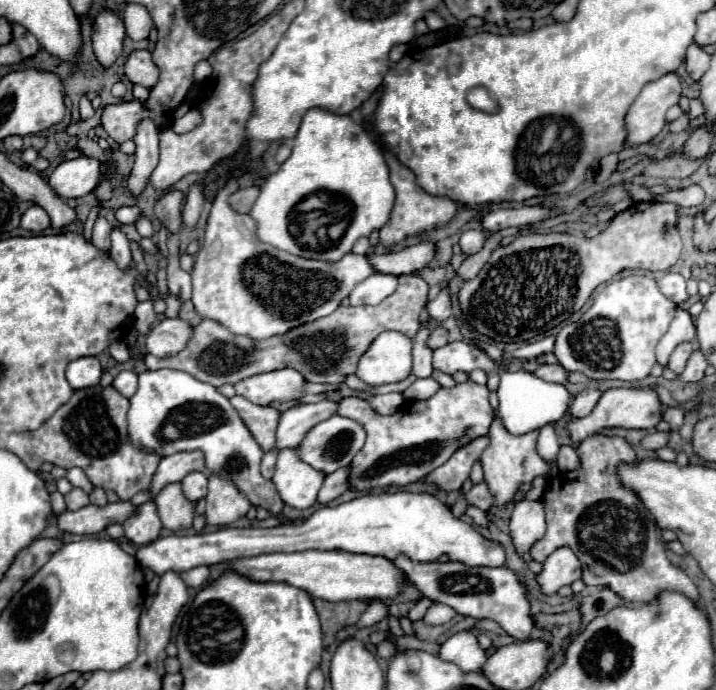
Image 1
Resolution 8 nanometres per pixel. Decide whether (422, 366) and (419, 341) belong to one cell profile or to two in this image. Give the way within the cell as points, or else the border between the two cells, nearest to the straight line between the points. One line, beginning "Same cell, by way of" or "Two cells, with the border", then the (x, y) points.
Same cell, by way of (424, 365)

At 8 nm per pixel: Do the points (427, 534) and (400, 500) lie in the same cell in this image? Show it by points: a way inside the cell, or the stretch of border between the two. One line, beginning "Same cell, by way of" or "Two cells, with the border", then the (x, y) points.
Same cell, by way of (410, 529)

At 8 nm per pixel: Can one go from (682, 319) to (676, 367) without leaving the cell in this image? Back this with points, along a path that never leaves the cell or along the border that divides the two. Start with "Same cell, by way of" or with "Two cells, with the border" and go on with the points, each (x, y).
Two cells, with the border (667, 366), (671, 353), (673, 353), (673, 351), (681, 343), (695, 341)

